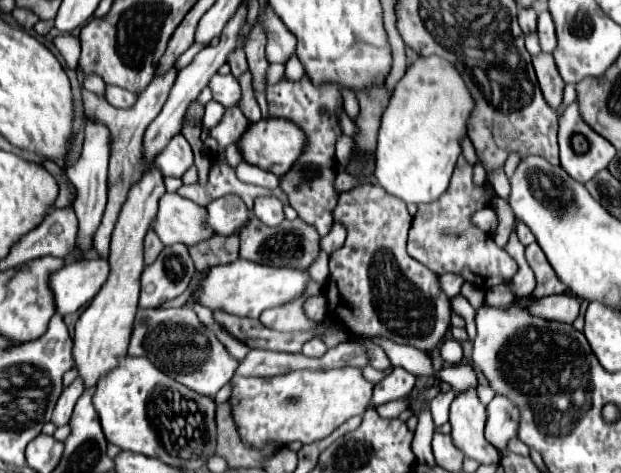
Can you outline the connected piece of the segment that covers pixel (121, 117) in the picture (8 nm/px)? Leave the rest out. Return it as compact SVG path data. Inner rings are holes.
M171 69L167 75L163 77L155 77L151 81L151 85L141 93L139 101L135 103L135 107L131 109L115 109L113 105L109 105L103 97L97 97L93 95L91 91L85 91L83 89L83 103L85 103L85 113L91 121L101 121L105 123L109 129L111 129L111 161L109 161L109 197L107 197L107 207L105 207L105 215L103 215L103 221L99 225L99 229L95 231L95 237L93 237L93 245L95 245L95 251L107 259L109 257L109 243L111 243L111 233L113 233L113 227L115 227L115 221L119 217L119 211L123 207L123 201L127 199L127 191L129 187L141 177L145 165L141 163L141 139L143 139L143 133L147 129L147 125L157 117L159 109L163 107L163 103L167 101L169 97L169 91L175 83L175 77L177 77L177 71Z

